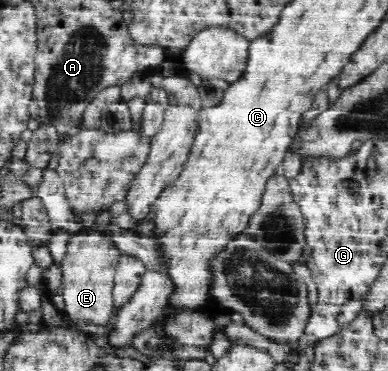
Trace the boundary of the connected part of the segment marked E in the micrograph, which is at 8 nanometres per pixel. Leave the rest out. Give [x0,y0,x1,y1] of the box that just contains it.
[61,229,122,324]

